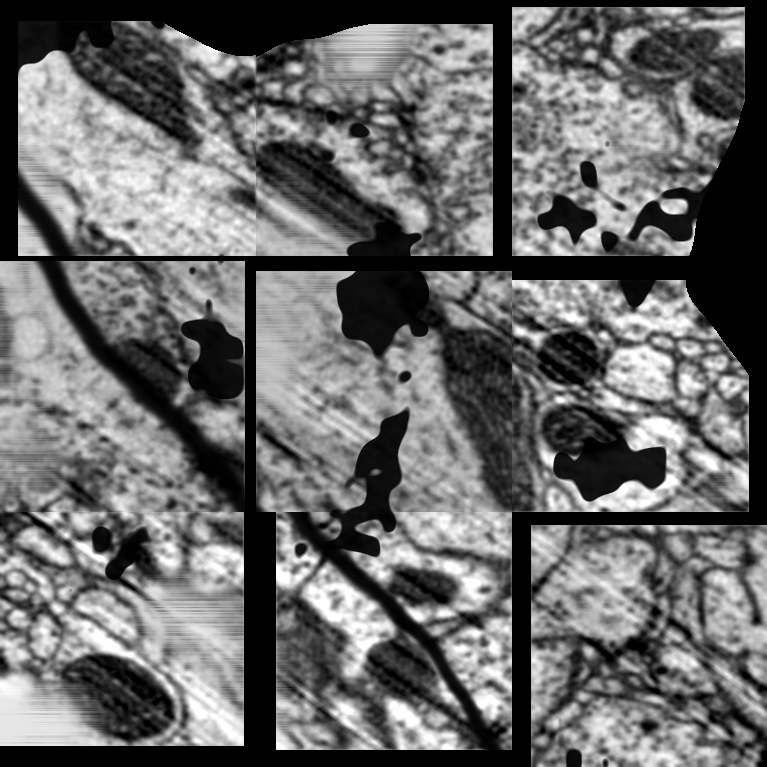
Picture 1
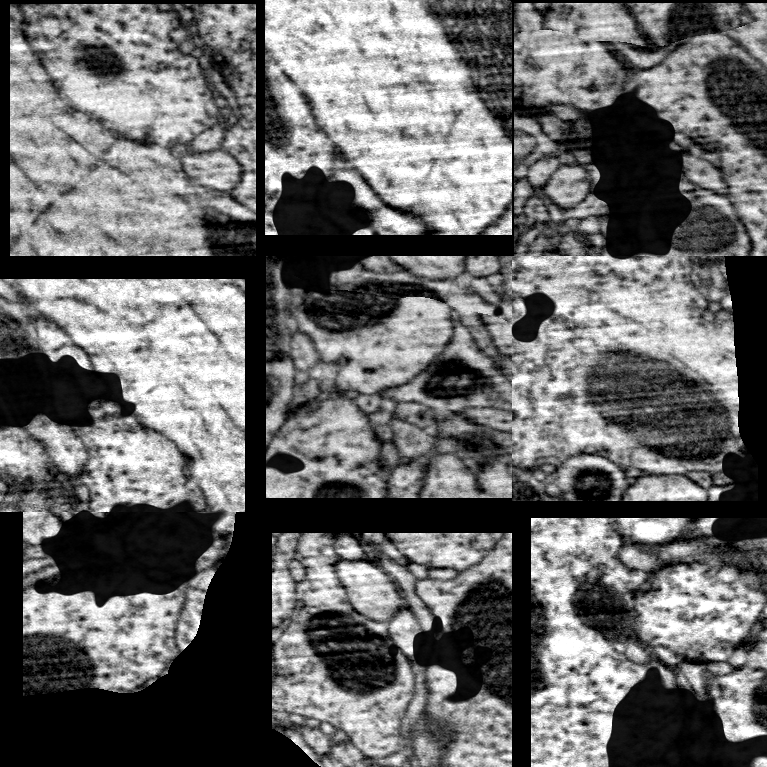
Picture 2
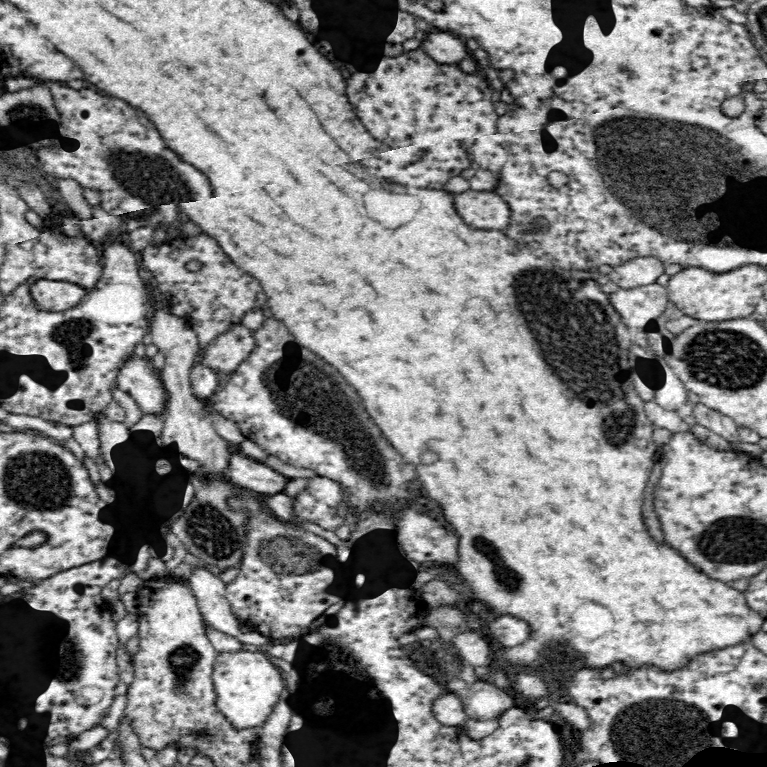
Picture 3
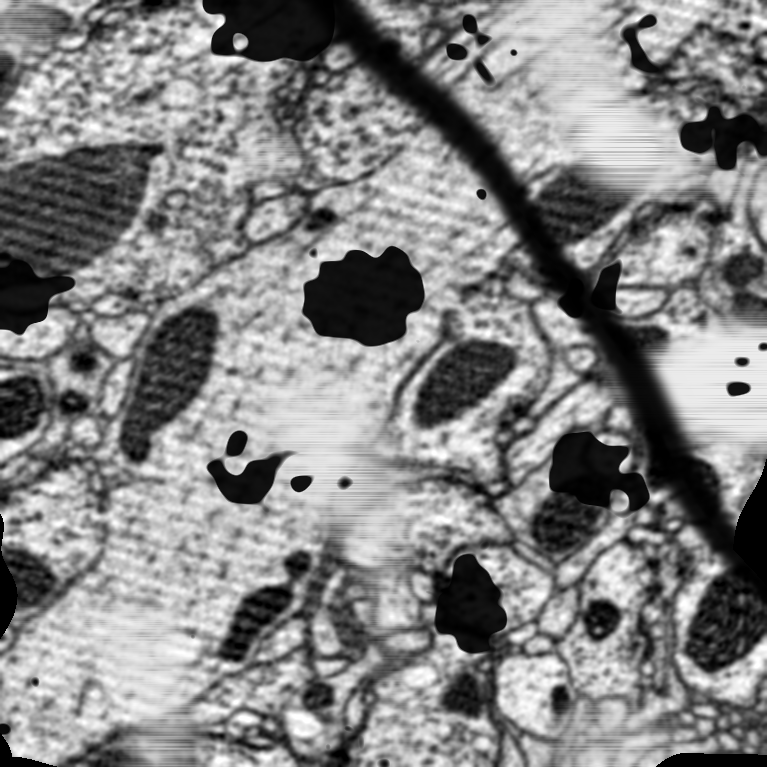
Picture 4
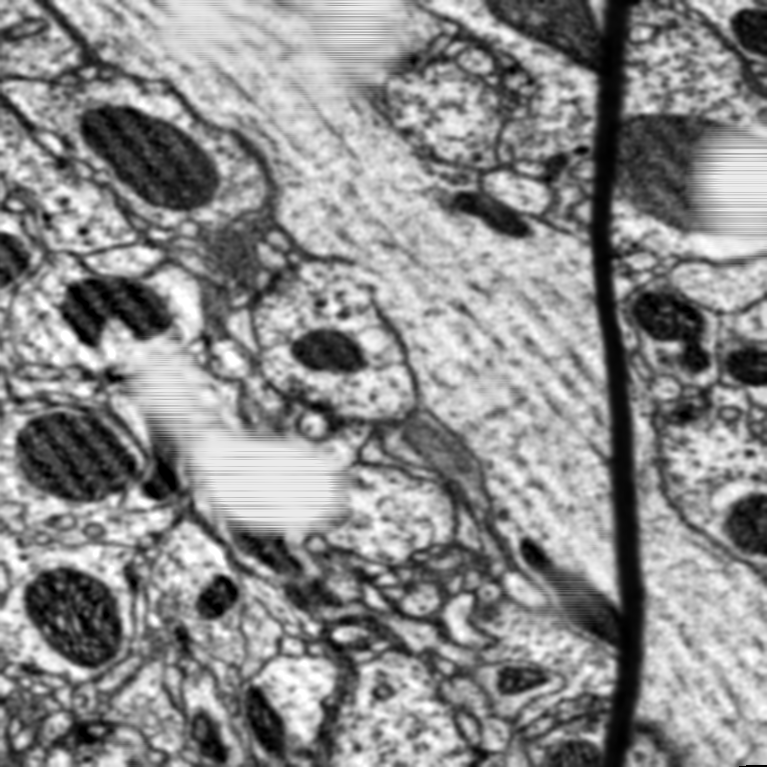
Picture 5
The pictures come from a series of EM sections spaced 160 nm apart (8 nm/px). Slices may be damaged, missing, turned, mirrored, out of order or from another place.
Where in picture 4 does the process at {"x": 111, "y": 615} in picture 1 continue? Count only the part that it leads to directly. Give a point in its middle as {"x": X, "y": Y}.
{"x": 535, "y": 692}

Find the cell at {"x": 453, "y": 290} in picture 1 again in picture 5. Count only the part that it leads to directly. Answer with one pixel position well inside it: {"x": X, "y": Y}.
{"x": 530, "y": 196}

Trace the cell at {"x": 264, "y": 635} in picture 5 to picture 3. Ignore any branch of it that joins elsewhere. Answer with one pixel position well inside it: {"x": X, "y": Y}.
{"x": 207, "y": 588}

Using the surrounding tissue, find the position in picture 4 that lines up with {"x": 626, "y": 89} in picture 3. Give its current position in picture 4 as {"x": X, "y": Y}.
{"x": 146, "y": 120}

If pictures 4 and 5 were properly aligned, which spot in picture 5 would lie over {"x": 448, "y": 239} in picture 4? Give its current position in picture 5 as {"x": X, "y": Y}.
{"x": 352, "y": 233}

